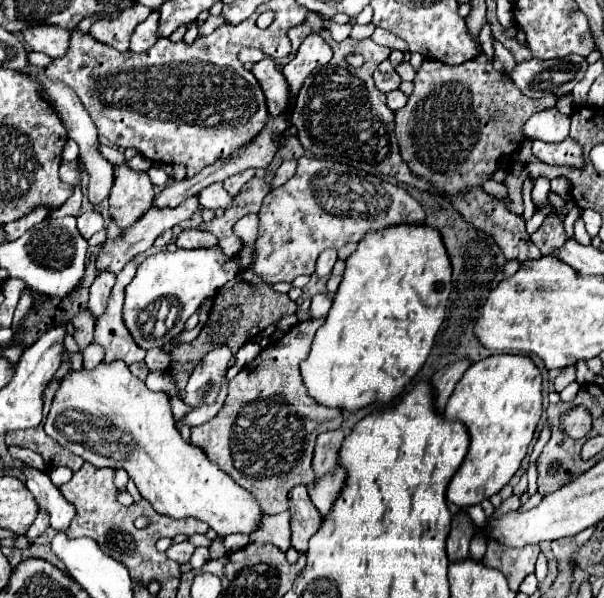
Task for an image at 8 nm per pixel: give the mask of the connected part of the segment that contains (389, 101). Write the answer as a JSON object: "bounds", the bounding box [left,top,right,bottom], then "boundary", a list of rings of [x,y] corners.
{"bounds":[386,91,406,111],"boundary":[[[390,91],[390,93],[386,95],[386,105],[388,105],[392,111],[402,109],[404,103],[406,103],[406,95],[404,95],[402,91]]]}

